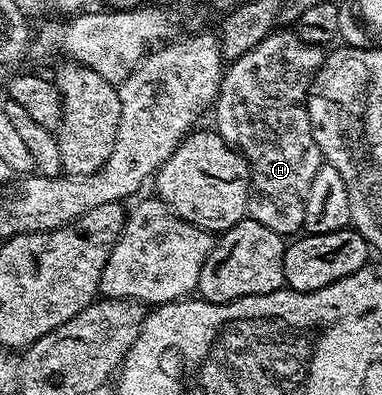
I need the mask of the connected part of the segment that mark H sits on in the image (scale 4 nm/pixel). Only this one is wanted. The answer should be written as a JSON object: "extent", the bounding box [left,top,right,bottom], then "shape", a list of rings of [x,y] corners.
{"extent":[212,30,326,238],"shape":[[[274,30],[259,46],[247,50],[238,60],[224,69],[221,89],[212,105],[217,135],[231,148],[240,150],[249,162],[249,211],[248,219],[275,230],[282,238],[292,237],[303,229],[303,210],[307,202],[307,190],[321,169],[323,157],[313,137],[309,111],[305,101],[309,83],[325,61],[326,53],[316,44],[303,42],[293,30]]]}

